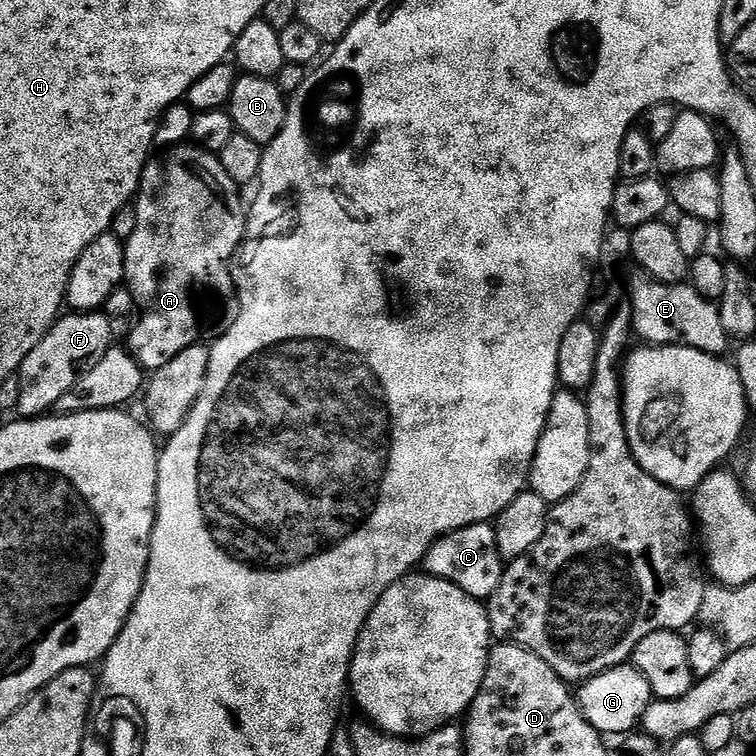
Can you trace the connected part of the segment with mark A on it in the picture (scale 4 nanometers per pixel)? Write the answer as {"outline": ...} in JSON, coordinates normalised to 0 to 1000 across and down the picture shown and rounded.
{"outline":[[[239,193],[218,200],[208,212],[206,208],[197,210],[196,218],[190,221],[190,229],[185,233],[185,251],[177,261],[180,276],[177,310],[172,310],[172,315],[164,324],[164,369],[167,378],[177,389],[183,409],[180,427],[176,429],[173,439],[167,446],[167,459],[175,467],[175,472],[184,479],[187,487],[205,489],[220,484],[220,479],[225,479],[225,474],[235,474],[235,468],[241,468],[241,463],[274,451],[275,443],[279,446],[282,442],[290,440],[308,422],[315,407],[315,398],[312,376],[307,372],[307,340],[311,339],[317,323],[323,319],[325,300],[325,270],[317,266],[317,254],[319,250],[307,239],[304,230],[299,230],[299,225],[294,225],[290,205],[269,201],[266,196],[258,193]]]}

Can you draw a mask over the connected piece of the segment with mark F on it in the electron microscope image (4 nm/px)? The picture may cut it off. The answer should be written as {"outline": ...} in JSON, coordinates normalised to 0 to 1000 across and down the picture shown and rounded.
{"outline":[[[136,411],[81,417],[56,452],[50,452],[29,479],[24,493],[29,521],[24,521],[21,545],[32,553],[46,553],[73,541],[77,526],[82,526],[82,521],[87,521],[106,496],[124,484],[124,479],[130,479],[149,455],[146,426]]]}

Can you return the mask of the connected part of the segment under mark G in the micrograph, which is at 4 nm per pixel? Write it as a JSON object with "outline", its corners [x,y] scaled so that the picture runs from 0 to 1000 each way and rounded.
{"outline":[[[835,877],[820,878],[815,884],[783,894],[771,901],[766,910],[761,917],[761,923],[775,955],[780,955],[780,960],[786,960],[786,966],[791,966],[800,975],[820,976],[835,970],[840,964],[836,962],[840,958],[843,962],[851,954],[854,939],[865,925],[860,913],[860,902],[854,902],[851,892]]]}

